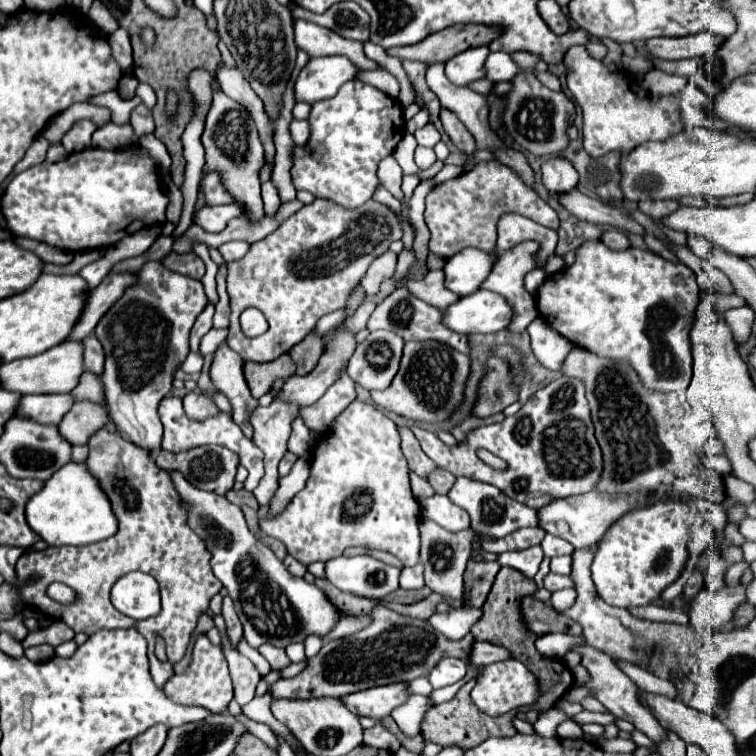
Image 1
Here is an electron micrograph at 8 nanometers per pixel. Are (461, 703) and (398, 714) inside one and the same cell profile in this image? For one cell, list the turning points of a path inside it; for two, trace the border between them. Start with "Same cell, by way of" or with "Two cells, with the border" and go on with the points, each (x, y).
Two cells, with the border (422, 733), (422, 731), (420, 730), (421, 721), (423, 721), (423, 719), (425, 718), (427, 711), (434, 705)

